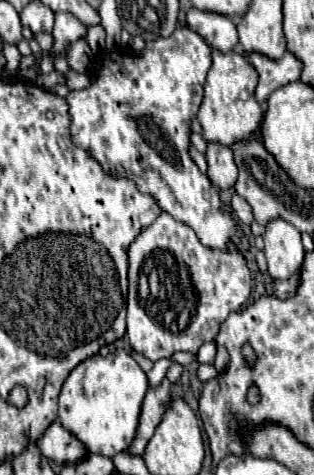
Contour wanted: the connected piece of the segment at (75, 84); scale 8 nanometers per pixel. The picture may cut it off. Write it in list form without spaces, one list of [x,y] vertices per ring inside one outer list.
[[[71,70],[67,74],[67,86],[71,90],[83,90],[83,88],[89,88],[91,86],[91,78],[87,74],[79,74],[79,72]]]

